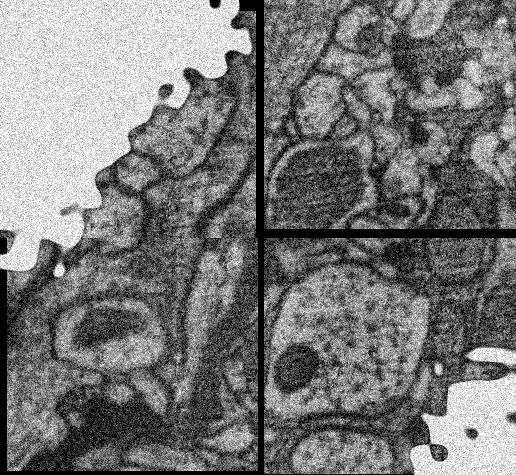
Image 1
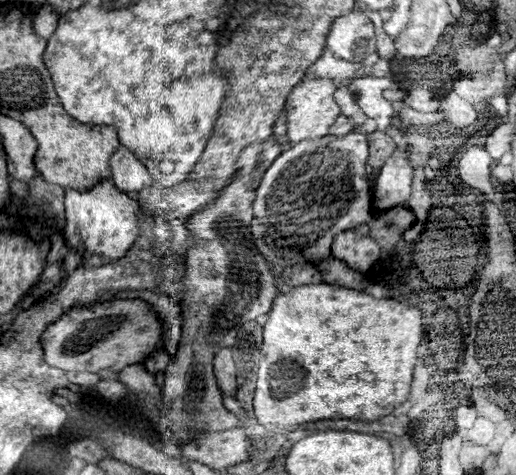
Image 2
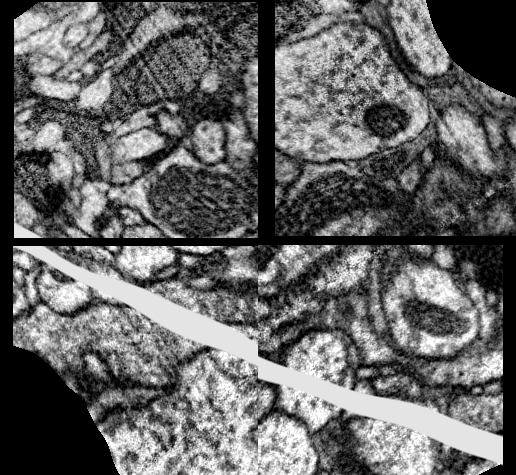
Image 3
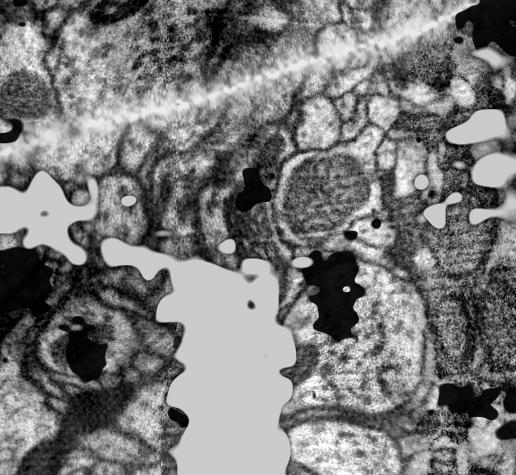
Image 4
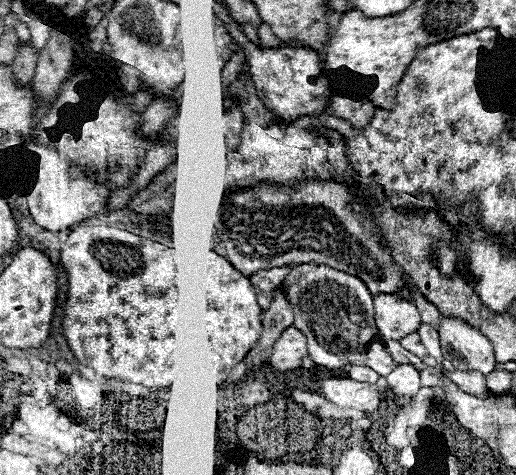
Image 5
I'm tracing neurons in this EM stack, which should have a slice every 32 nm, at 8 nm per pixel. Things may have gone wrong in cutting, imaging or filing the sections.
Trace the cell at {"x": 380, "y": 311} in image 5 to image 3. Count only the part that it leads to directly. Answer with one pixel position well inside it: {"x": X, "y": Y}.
{"x": 144, "y": 253}

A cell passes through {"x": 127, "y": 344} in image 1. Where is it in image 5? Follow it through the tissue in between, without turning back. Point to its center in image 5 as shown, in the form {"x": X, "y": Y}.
{"x": 155, "y": 41}

